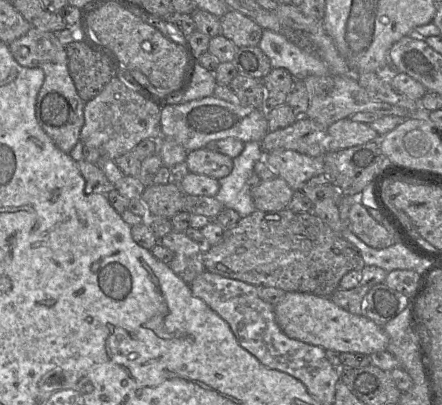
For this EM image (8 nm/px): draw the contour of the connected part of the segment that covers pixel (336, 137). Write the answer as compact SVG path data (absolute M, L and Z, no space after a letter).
M344 118L327 128L325 153L351 148L379 139L378 133L369 124Z

